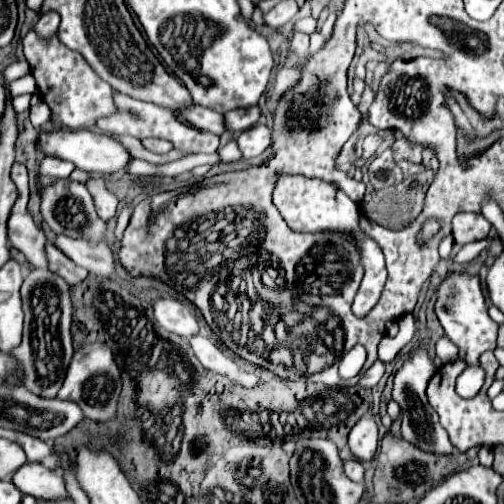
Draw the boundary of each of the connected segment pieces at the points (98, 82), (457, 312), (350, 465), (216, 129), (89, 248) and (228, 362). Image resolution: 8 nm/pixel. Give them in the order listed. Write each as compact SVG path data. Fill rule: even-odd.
M30 31L24 39L24 55L28 59L28 65L32 69L32 77L36 79L36 85L42 93L42 99L52 109L52 121L60 123L68 129L84 129L86 123L94 125L98 117L110 117L117 111L112 101L112 89L108 83L104 83L90 65L78 57L76 51L70 51L64 47L58 37L52 37L50 41L38 39L34 31ZM50 75L50 81L48 81ZM86 83L92 83L86 87Z
M462 271L448 273L436 287L434 313L444 329L444 335L458 347L458 357L467 365L456 380L456 392L462 398L472 398L479 392L485 379L485 372L479 362L480 355L488 349L496 349L498 337L498 323L494 323L488 315L488 305L478 275L468 275Z
M358 459L344 461L344 471L352 481L362 481L362 477L364 477L364 467L362 467L362 461L358 461Z
M194 105L192 109L184 109L180 113L188 123L192 123L194 127L202 129L202 131L210 131L214 135L224 135L226 133L226 123L224 123L224 115L216 113L208 107L202 105Z
M60 235L52 243L58 245L58 249L66 253L66 257L70 257L76 265L88 269L94 275L108 277L114 271L114 253L108 247L106 239L102 239L98 245L90 245L84 239L80 241L80 239L70 239L66 235Z
M194 335L188 341L190 341L192 349L194 349L194 355L198 357L198 361L206 369L216 371L216 373L222 373L222 375L228 375L232 381L242 383L244 387L254 387L258 383L258 377L256 375L246 373L246 371L240 371L240 367L228 355L224 355L222 349L216 347L208 337Z

